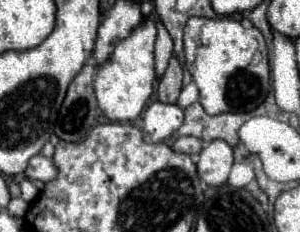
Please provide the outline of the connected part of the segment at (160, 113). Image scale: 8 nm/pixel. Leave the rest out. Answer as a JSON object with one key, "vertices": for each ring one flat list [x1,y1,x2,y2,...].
{"vertices":[[155,101,143,115,143,139,147,143,161,143,171,137,183,123,183,111,179,105]]}

